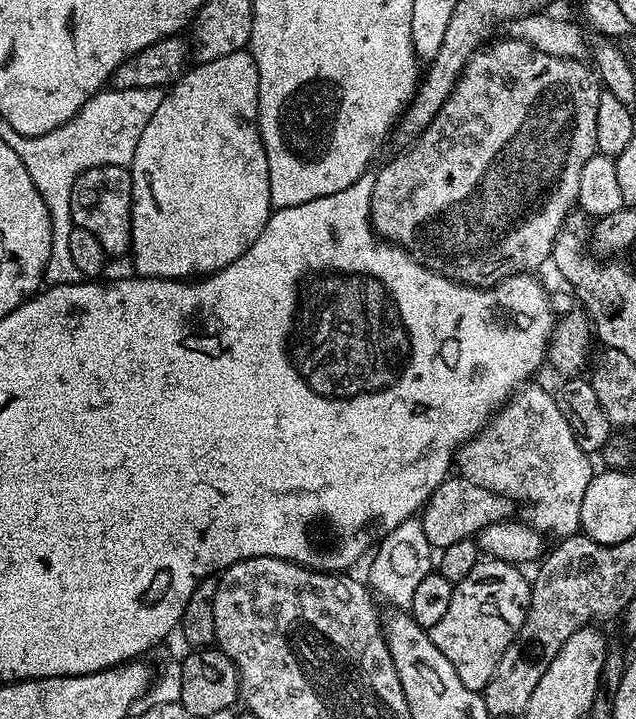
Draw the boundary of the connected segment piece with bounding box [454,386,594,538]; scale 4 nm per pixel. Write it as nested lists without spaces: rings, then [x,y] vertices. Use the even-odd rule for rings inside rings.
[[[525,386],[513,395],[512,399],[473,436],[468,443],[456,451],[455,467],[460,468],[459,475],[465,480],[474,482],[486,490],[506,496],[517,505],[529,504],[522,515],[524,523],[549,537],[563,538],[575,536],[581,531],[579,515],[582,498],[594,475],[594,468],[589,453],[578,446],[574,434],[570,430],[570,422],[562,414],[556,404],[556,397],[544,388]]]

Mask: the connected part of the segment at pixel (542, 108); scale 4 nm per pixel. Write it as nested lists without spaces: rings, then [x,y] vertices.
[[[502,38],[497,44],[489,43],[481,47],[464,64],[456,84],[446,102],[434,114],[434,118],[424,127],[419,137],[397,160],[392,160],[384,169],[376,172],[376,181],[371,185],[374,194],[370,198],[370,215],[372,227],[381,240],[389,244],[398,244],[412,255],[419,264],[455,280],[458,284],[468,284],[471,288],[491,288],[507,278],[521,274],[532,274],[540,263],[547,261],[552,254],[556,235],[566,227],[568,215],[577,207],[578,178],[582,176],[582,166],[591,156],[597,155],[596,123],[598,122],[598,98],[602,85],[597,73],[579,60],[563,60],[562,57],[551,57],[542,50],[535,49],[522,40]]]

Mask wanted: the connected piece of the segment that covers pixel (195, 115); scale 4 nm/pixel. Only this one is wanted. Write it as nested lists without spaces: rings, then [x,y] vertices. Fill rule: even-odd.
[[[251,51],[189,67],[164,92],[130,165],[132,268],[137,277],[203,278],[242,258],[274,209],[258,117],[258,66]]]

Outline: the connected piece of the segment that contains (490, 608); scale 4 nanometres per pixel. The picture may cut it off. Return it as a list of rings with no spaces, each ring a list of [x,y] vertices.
[[[481,559],[462,582],[455,584],[450,607],[430,629],[434,646],[446,654],[446,662],[450,662],[454,674],[462,678],[462,686],[475,692],[487,686],[502,654],[520,635],[532,597],[529,577],[520,572],[523,571],[517,565],[506,561]]]

